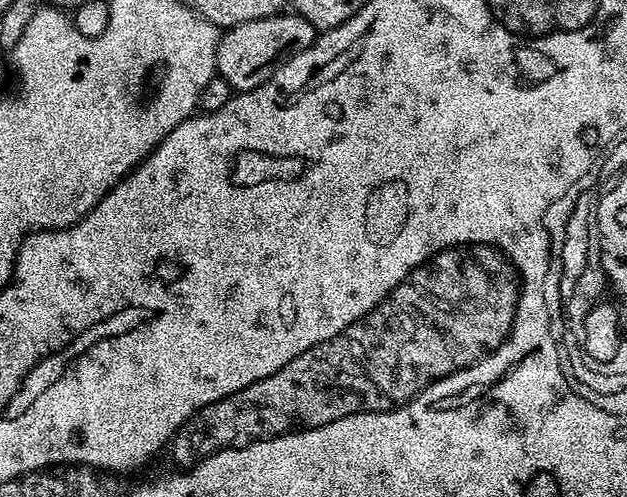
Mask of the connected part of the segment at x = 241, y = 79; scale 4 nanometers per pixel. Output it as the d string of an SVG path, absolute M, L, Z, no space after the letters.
M277 14L236 24L221 35L216 51L216 71L236 92L248 92L265 84L289 56L306 50L316 41L318 30L306 18Z

